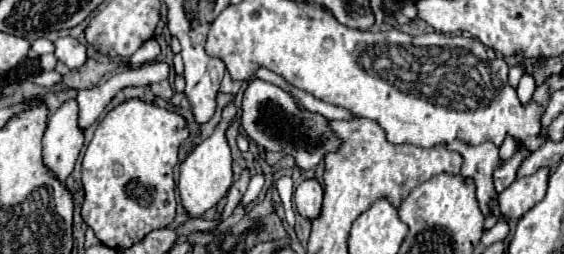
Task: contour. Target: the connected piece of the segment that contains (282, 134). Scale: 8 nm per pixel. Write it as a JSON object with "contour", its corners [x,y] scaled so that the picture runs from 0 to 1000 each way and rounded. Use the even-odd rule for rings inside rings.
{"contour":[[[450,307],[440,315],[429,386],[429,504],[440,543],[454,559],[454,575],[468,583],[472,598],[500,598],[514,606],[528,661],[535,669],[560,669],[571,622],[585,591],[599,591],[599,535],[585,512],[585,472],[564,441],[550,441],[535,417],[535,402],[507,362],[504,346]]]}

